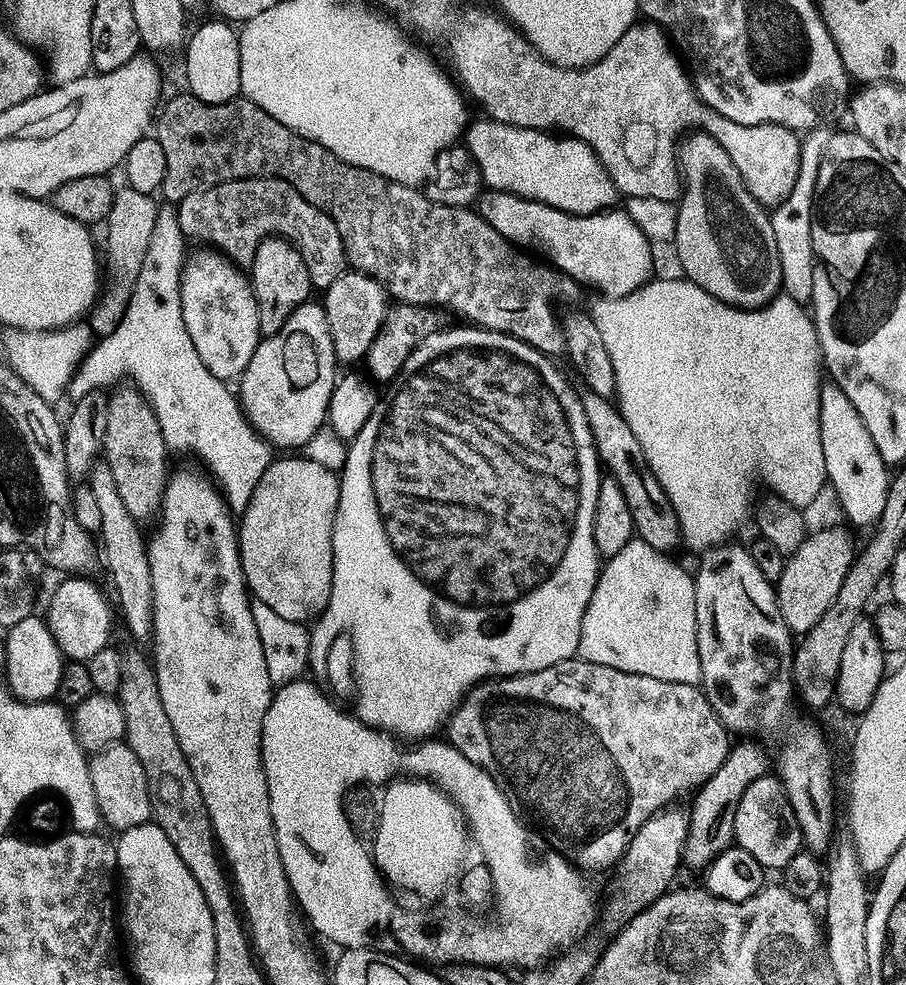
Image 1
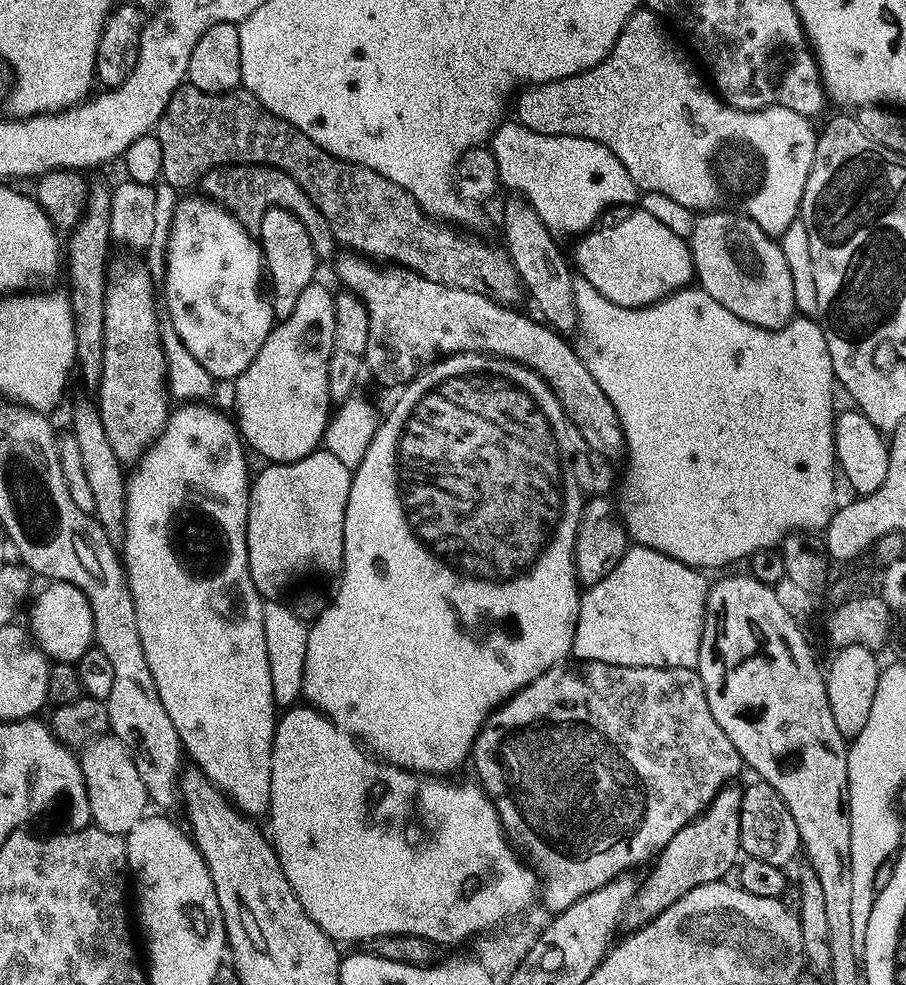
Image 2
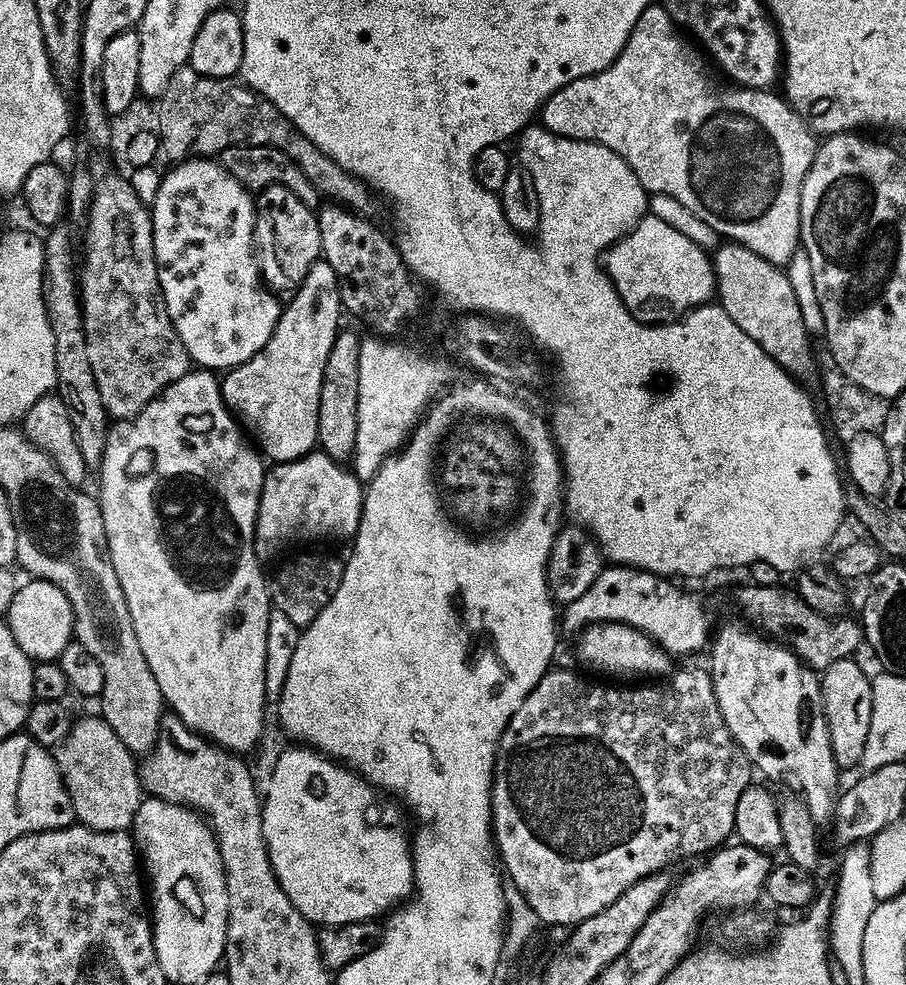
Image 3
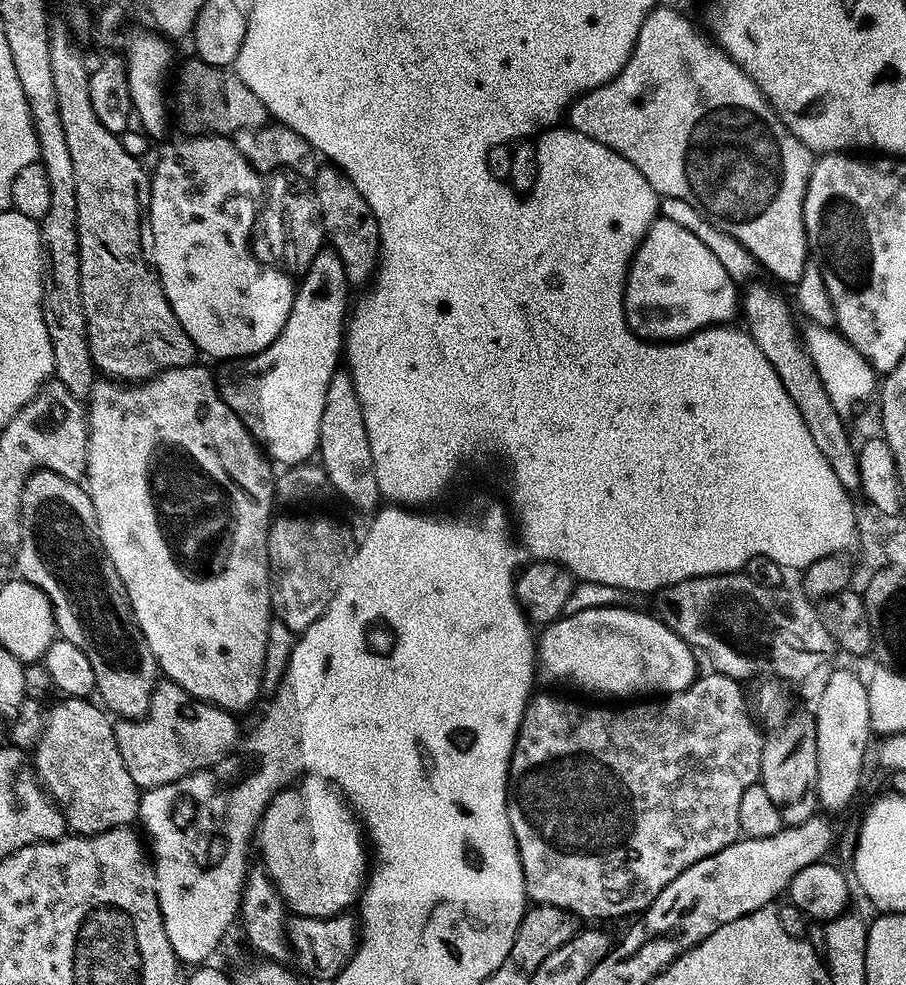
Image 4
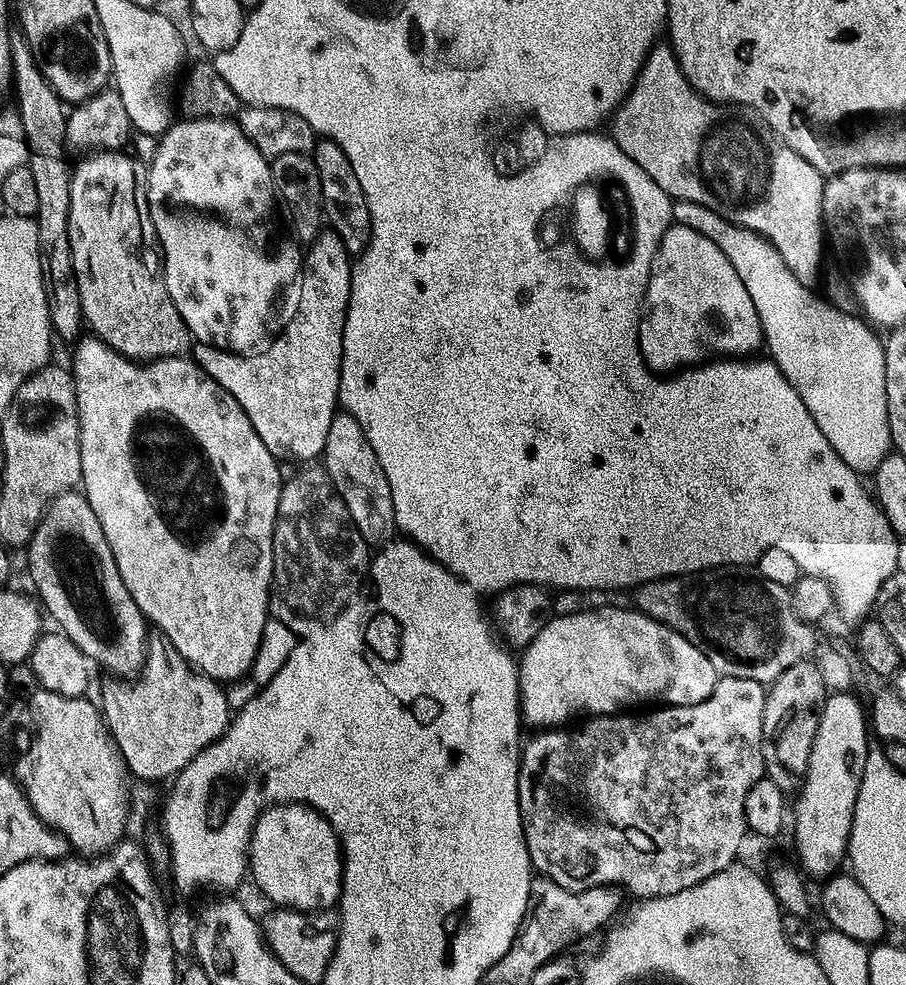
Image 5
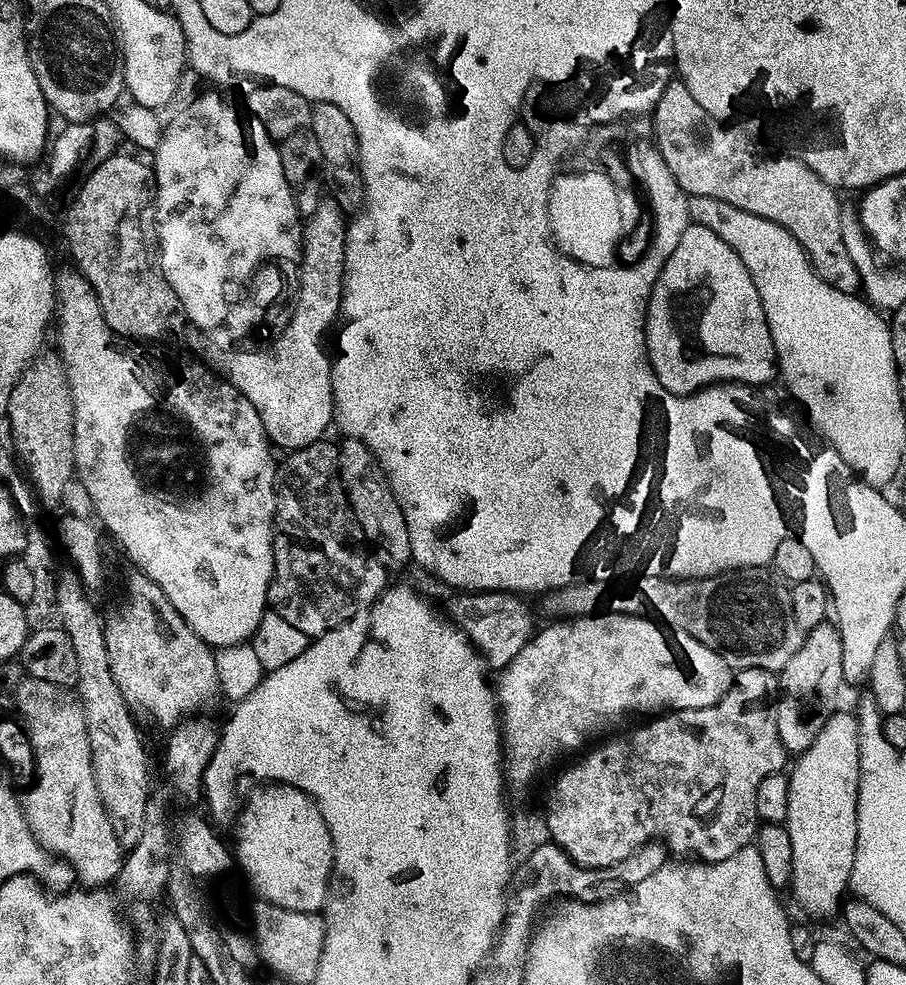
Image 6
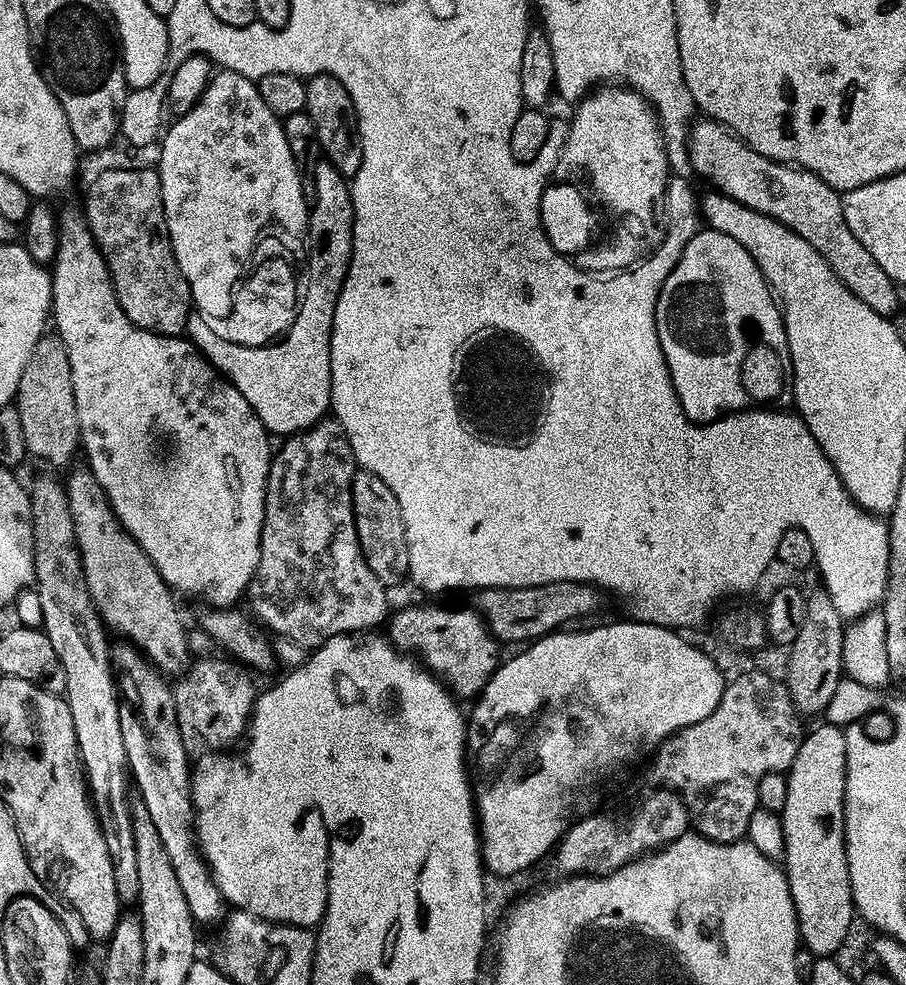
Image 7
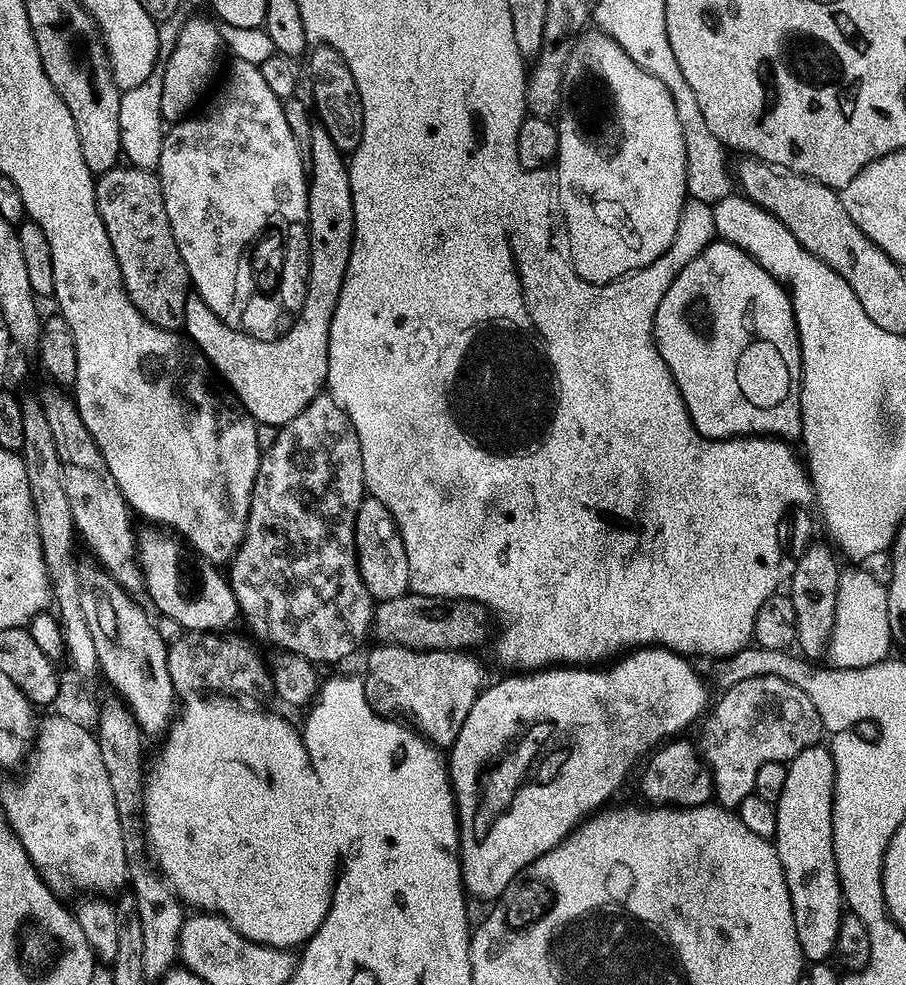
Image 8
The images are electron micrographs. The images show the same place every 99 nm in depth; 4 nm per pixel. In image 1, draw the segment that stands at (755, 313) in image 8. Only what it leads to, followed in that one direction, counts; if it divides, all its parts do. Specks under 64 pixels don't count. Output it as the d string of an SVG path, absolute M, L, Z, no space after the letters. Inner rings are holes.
M495 190L485 191L479 197L478 211L502 238L524 250L537 248L556 271L576 281L577 285L589 284L597 288L601 297L625 296L653 279L653 245L648 236L638 230L627 211L605 210L589 216L575 216L573 212L563 212L537 200L517 196L515 192Z

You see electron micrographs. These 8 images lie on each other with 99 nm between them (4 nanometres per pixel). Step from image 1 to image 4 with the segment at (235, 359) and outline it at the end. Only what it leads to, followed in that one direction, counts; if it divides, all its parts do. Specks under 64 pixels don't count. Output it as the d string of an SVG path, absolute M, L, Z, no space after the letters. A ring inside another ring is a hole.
M188 136L183 138L172 149L161 155L156 171L150 176L150 202L146 209L146 228L150 233L150 259L155 267L157 276L160 277L160 284L164 287L166 298L172 296L170 306L178 318L178 322L184 327L184 332L197 349L200 348L208 356L236 356L235 358L247 358L261 352L262 347L256 344L256 332L264 332L260 340L269 348L278 338L278 334L286 326L286 318L292 309L292 303L296 297L297 285L289 273L280 268L269 268L261 264L251 250L250 241L252 238L252 227L256 221L258 205L266 191L265 181L261 173L252 167L251 159L244 156L231 143L227 136Z

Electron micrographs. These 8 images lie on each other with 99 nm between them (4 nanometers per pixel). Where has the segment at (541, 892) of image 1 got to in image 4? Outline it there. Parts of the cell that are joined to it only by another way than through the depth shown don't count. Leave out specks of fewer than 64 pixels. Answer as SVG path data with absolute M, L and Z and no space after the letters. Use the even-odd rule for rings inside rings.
M305 776L283 788L260 819L259 844L264 871L295 915L338 916L357 903L370 868L366 836L347 800L328 781Z

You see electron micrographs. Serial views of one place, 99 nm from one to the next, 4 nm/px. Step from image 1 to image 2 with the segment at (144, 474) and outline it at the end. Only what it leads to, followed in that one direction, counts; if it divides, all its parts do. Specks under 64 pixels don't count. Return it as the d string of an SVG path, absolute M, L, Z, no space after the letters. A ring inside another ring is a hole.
M140 262L140 264L128 264L125 268L116 268L113 272L111 269L110 279L107 281L104 290L104 319L102 321L104 349L102 350L102 362L100 363L98 373L98 379L100 379L100 400L98 399L98 407L100 409L100 417L102 418L102 426L106 426L106 438L110 438L110 446L114 446L114 454L121 462L128 462L128 460L132 460L131 462L139 461L144 449L157 439L158 433L163 429L166 413L169 411L168 404L164 401L164 392L166 396L166 381L168 378L168 360L164 357L162 327L160 328L160 318L162 322L162 316L161 313L160 316L156 313L156 304L158 308L158 288L157 285L155 288L152 283L154 283L154 277L149 272L147 263Z

